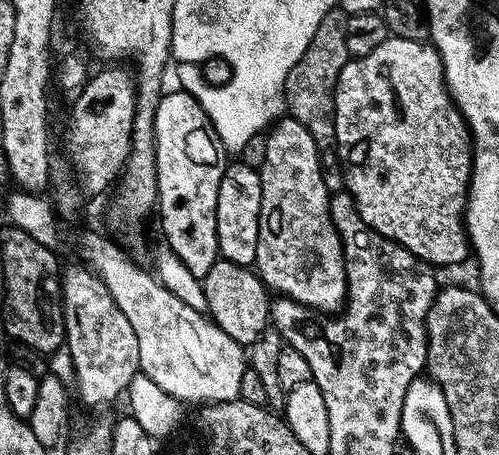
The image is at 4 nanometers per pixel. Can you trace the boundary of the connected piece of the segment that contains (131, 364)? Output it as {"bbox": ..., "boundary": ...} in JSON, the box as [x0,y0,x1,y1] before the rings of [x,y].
{"bbox":[61,263,142,405],"boundary":[[[84,263],[64,266],[61,279],[61,308],[65,310],[65,345],[77,376],[77,393],[85,405],[109,405],[128,390],[131,379],[142,368],[139,339],[119,311],[111,291]]]}

